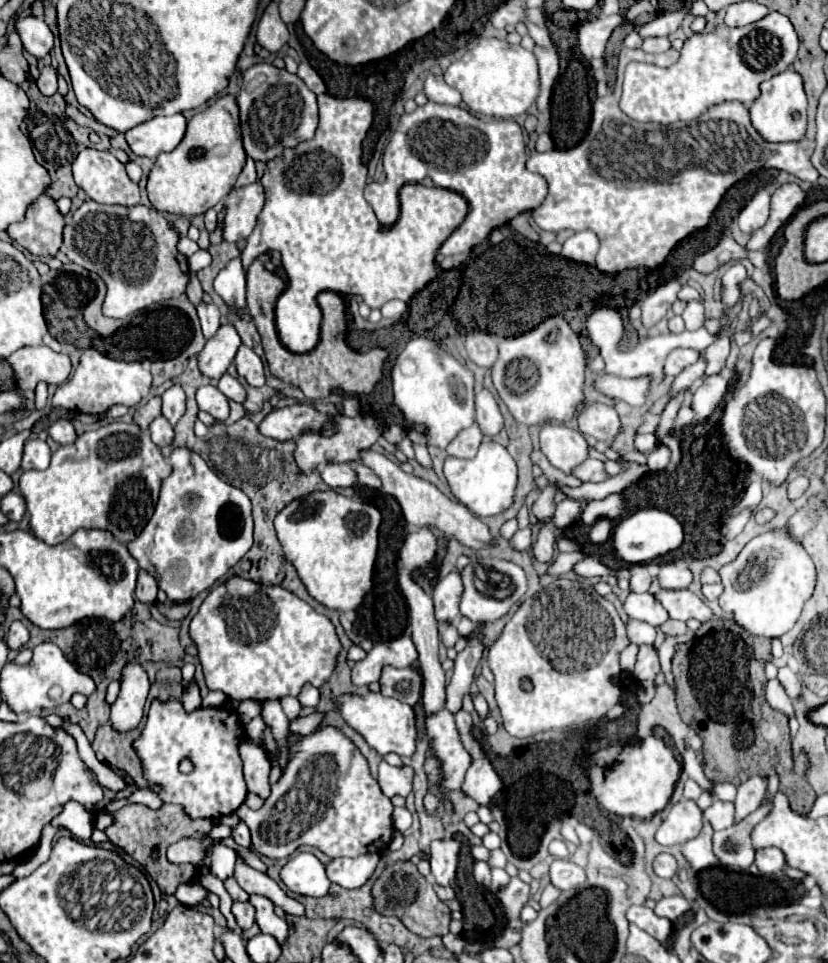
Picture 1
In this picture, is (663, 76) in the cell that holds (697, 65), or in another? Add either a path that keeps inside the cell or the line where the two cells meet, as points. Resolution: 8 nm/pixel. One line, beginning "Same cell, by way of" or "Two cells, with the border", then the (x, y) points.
Same cell, by way of (682, 76)

